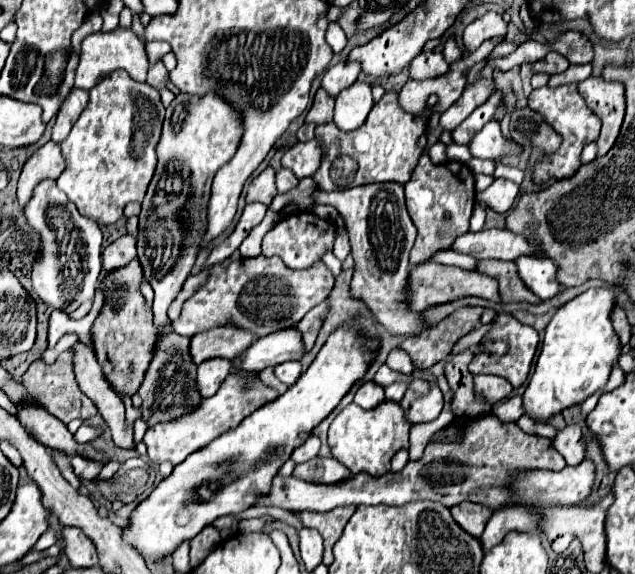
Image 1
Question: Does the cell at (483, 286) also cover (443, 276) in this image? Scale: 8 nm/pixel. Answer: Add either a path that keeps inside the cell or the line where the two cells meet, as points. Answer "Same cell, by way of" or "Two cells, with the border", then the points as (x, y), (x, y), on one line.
Same cell, by way of (463, 283)

